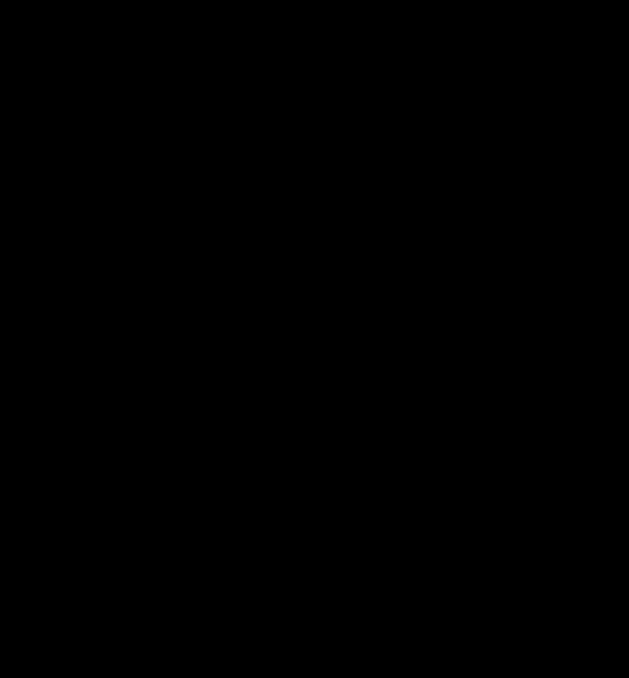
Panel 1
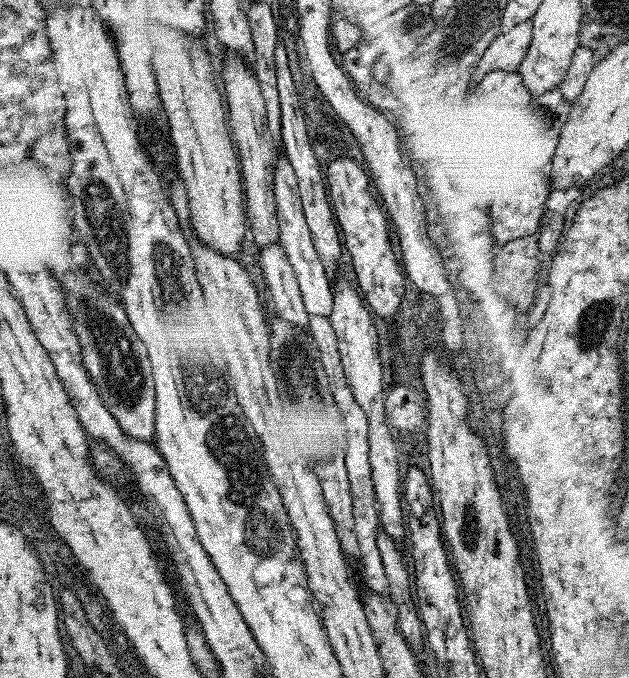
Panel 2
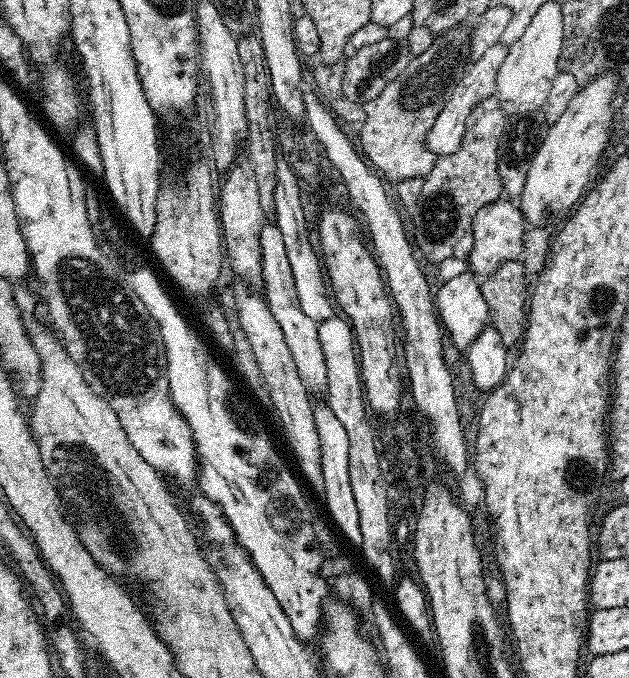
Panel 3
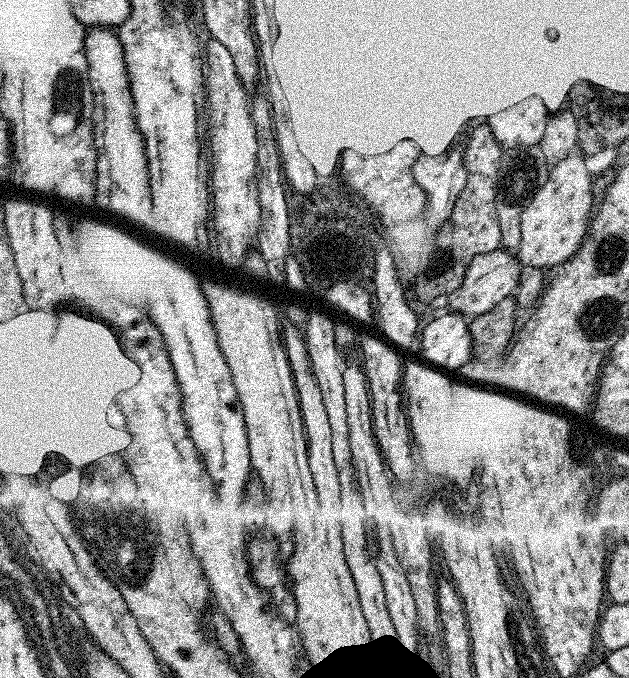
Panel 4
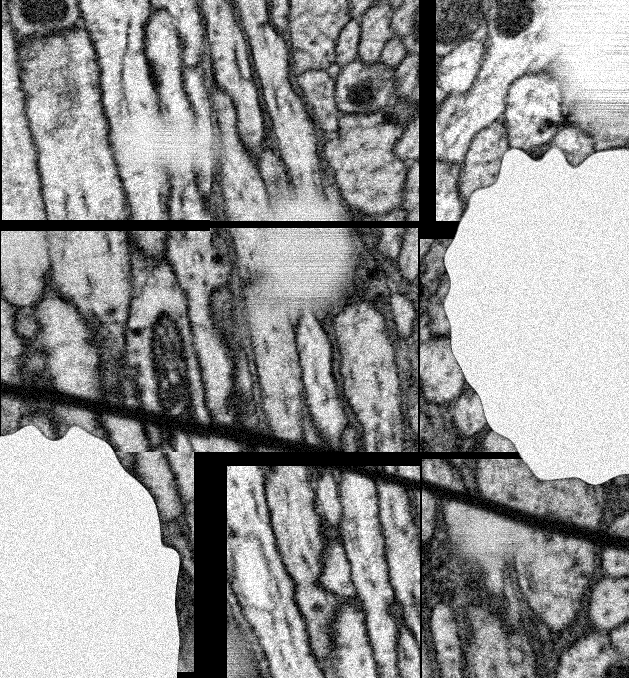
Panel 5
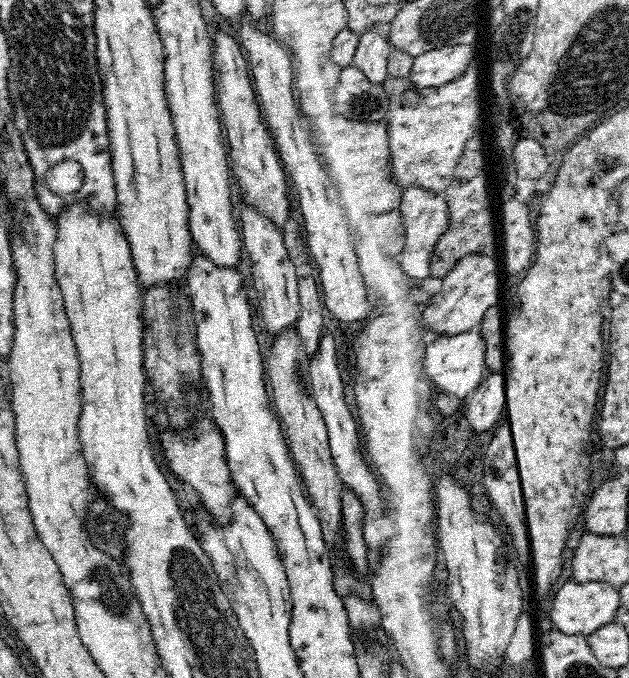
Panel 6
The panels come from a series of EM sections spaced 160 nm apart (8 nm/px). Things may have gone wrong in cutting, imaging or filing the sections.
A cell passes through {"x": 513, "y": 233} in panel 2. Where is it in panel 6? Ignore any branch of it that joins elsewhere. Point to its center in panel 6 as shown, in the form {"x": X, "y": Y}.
{"x": 472, "y": 287}

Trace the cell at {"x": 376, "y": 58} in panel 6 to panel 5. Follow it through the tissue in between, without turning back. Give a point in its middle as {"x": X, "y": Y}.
{"x": 375, "y": 30}

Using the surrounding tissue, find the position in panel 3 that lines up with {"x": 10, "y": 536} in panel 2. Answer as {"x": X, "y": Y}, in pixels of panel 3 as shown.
{"x": 4, "y": 521}

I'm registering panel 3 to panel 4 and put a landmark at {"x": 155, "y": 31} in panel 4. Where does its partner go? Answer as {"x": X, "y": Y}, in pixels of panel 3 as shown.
{"x": 150, "y": 22}

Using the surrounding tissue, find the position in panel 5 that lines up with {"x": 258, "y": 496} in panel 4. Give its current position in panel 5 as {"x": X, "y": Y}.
{"x": 267, "y": 508}

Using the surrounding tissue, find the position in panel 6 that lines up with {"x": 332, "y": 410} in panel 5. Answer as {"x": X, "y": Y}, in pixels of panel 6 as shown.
{"x": 351, "y": 401}

